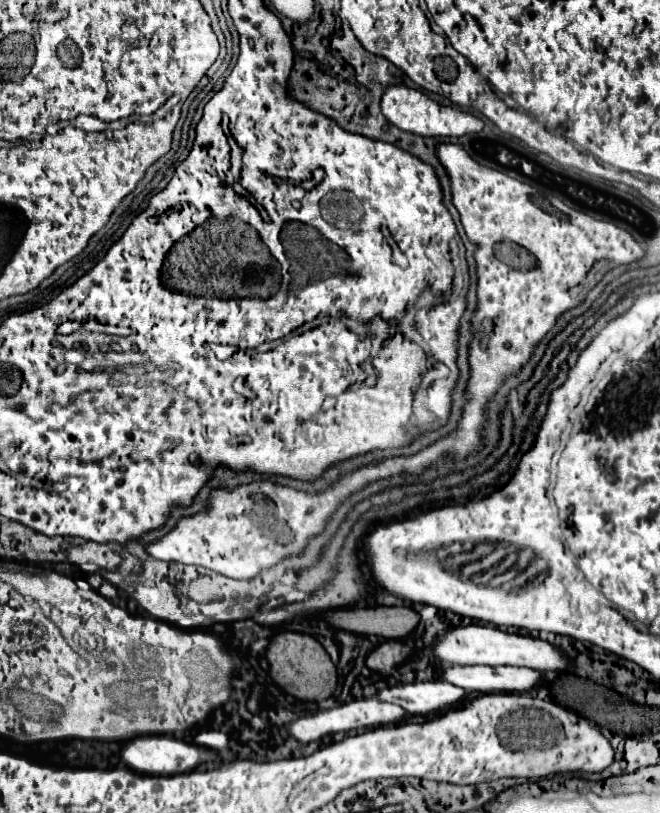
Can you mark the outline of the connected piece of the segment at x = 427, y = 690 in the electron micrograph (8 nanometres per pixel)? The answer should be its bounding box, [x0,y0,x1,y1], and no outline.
[376,680,466,714]

